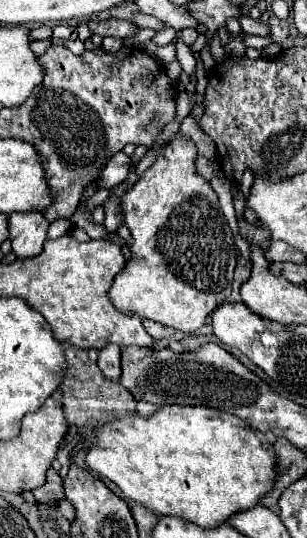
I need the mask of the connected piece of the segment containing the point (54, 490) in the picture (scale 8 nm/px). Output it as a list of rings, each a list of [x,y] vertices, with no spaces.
[[[47,469],[47,479],[41,487],[37,487],[33,491],[37,503],[43,503],[43,505],[49,505],[57,499],[63,499],[63,483],[61,483],[61,477],[57,471],[53,469]]]

